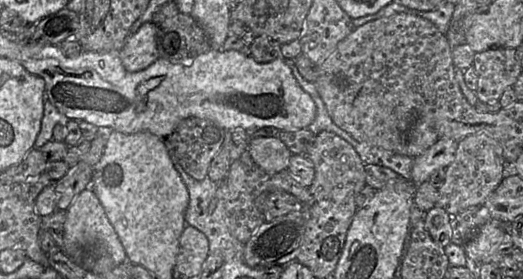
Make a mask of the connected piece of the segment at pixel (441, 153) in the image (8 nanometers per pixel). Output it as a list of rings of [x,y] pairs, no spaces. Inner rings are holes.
[[[441,138],[424,153],[413,158],[412,181],[419,185],[428,181],[431,174],[445,169],[455,158],[458,141]]]

